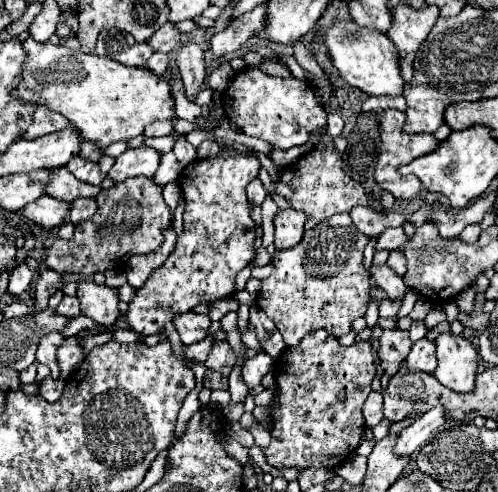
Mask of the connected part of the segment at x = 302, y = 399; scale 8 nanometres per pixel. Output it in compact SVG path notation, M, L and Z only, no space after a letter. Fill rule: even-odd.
M318 329L296 347L286 347L274 361L274 373L278 375L278 409L272 417L272 441L266 449L268 465L332 471L356 451L366 431L362 407L376 377L372 343L356 341L344 347L336 337ZM340 393L344 393L344 401L338 401Z

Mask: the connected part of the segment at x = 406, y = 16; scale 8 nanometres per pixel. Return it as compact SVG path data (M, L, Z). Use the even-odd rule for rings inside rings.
M400 3L394 7L394 25L386 33L394 43L400 53L400 69L404 81L412 81L414 75L414 55L418 47L424 43L428 33L432 31L436 19L440 17L440 7L428 5L422 9L414 9L408 3Z

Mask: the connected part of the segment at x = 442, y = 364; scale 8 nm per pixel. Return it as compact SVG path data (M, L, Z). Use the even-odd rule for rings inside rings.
M446 331L436 337L438 367L434 377L452 391L466 393L474 389L474 377L478 367L478 351L462 335Z

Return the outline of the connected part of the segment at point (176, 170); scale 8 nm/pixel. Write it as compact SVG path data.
M170 151L170 153L162 155L160 169L154 173L154 179L156 179L156 181L162 181L162 185L166 185L166 183L170 183L170 181L176 181L178 175L180 175L180 165L178 165L174 153Z

